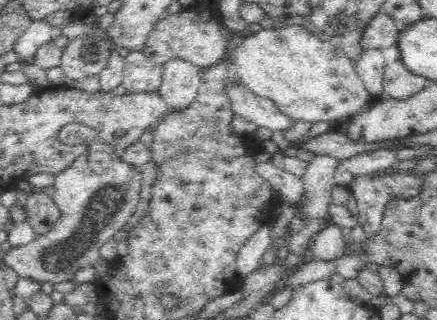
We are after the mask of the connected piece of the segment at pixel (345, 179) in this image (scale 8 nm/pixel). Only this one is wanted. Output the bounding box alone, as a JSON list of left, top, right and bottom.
[335,149,398,188]

